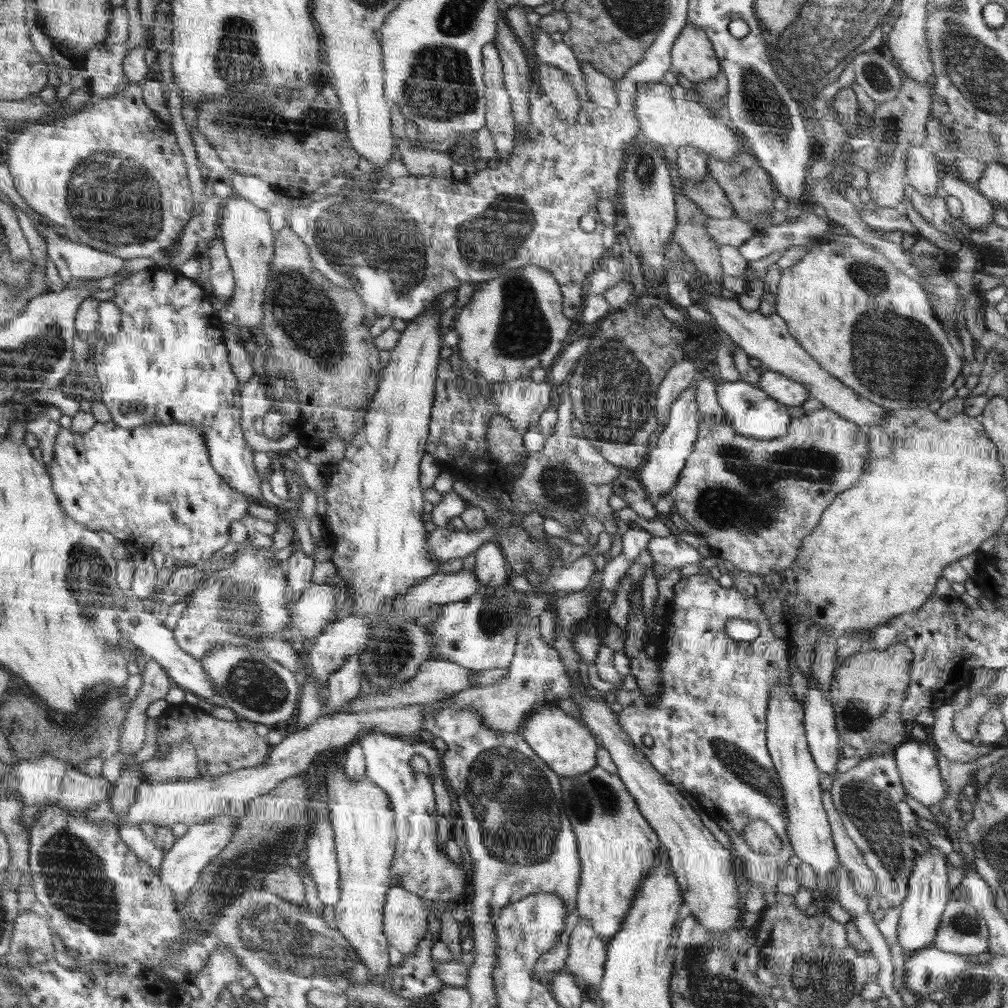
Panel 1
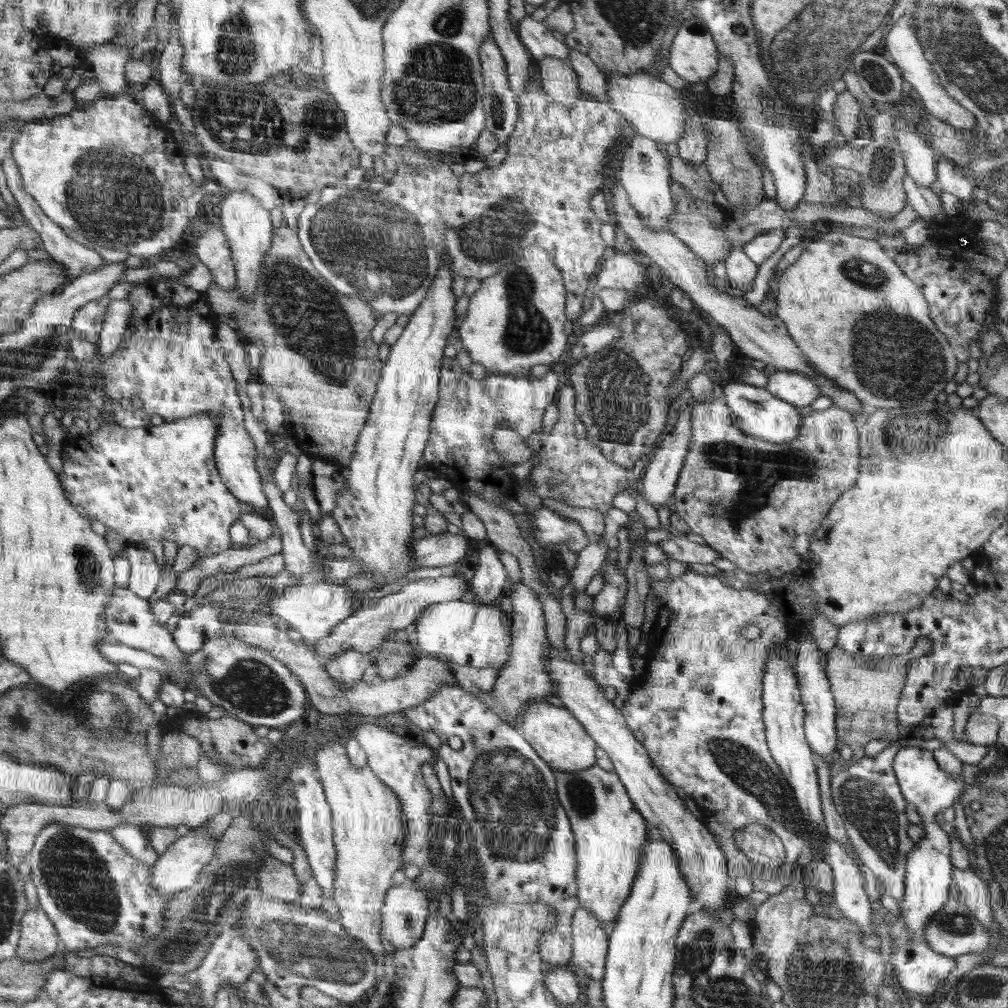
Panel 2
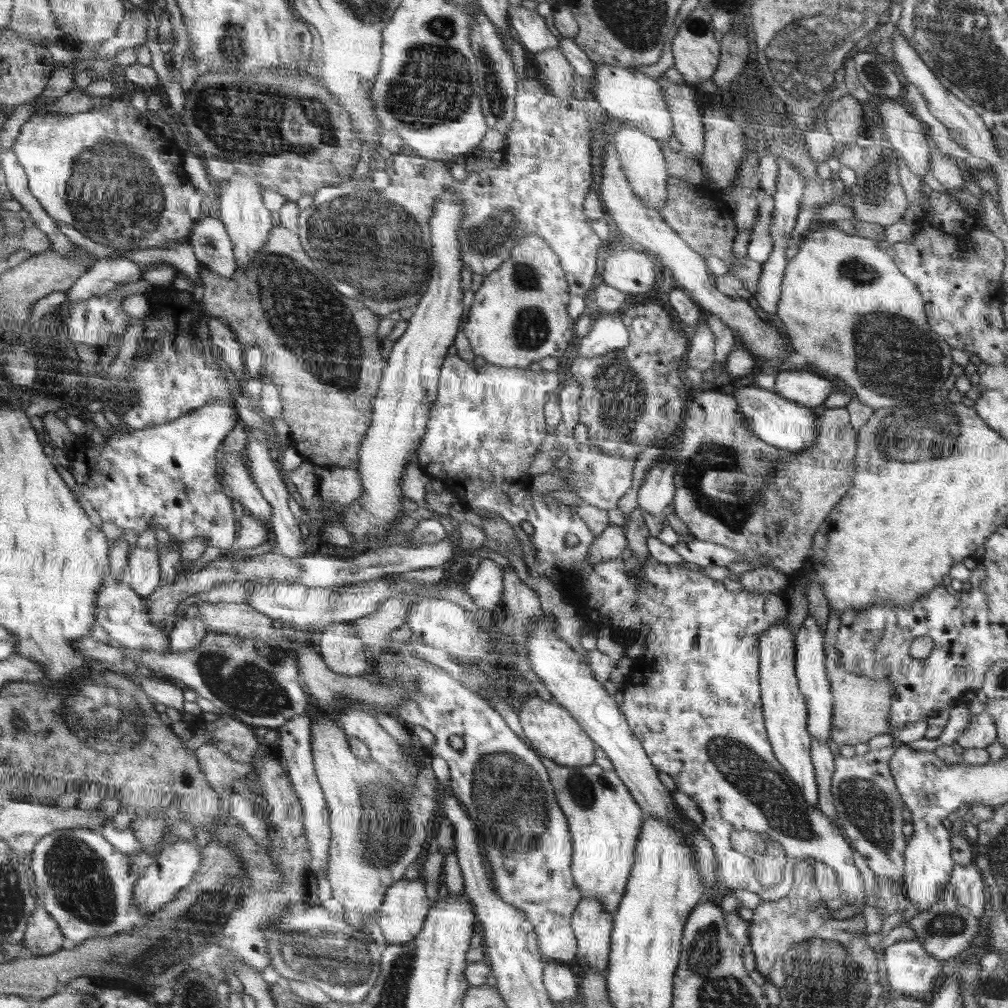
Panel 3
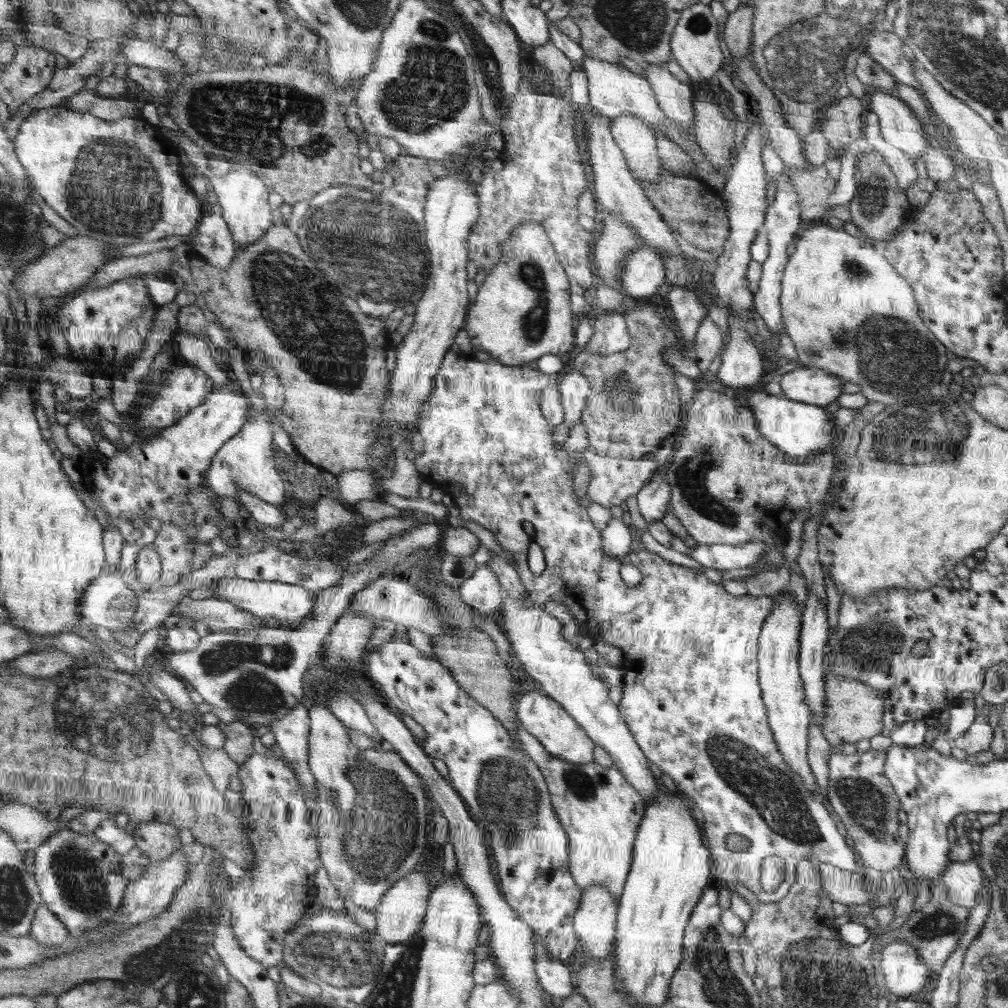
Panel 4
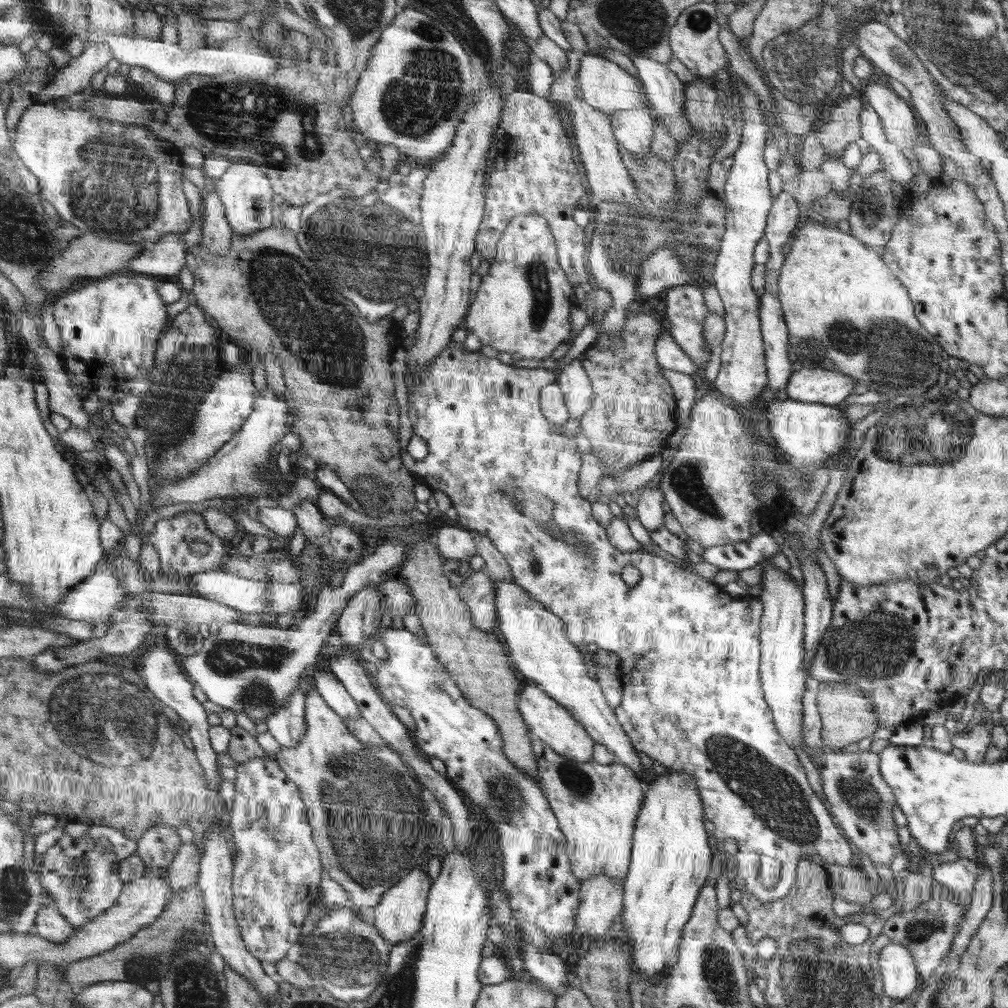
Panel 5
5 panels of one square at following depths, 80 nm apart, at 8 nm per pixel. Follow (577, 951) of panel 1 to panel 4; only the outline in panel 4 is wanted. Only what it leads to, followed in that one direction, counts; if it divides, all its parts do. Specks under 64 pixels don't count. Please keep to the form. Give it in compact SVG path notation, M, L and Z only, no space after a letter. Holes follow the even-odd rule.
M596 885L584 889L583 900L575 914L575 929L588 958L602 960L610 952L615 938L617 910L617 900L606 887Z

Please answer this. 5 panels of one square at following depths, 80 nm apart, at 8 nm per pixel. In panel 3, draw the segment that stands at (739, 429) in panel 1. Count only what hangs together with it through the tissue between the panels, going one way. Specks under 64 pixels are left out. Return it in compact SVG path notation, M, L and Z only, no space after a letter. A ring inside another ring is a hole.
M756 385L740 387L734 391L732 397L737 400L751 432L772 446L785 448L790 452L802 452L817 439L819 416L811 407L786 400L773 391Z

